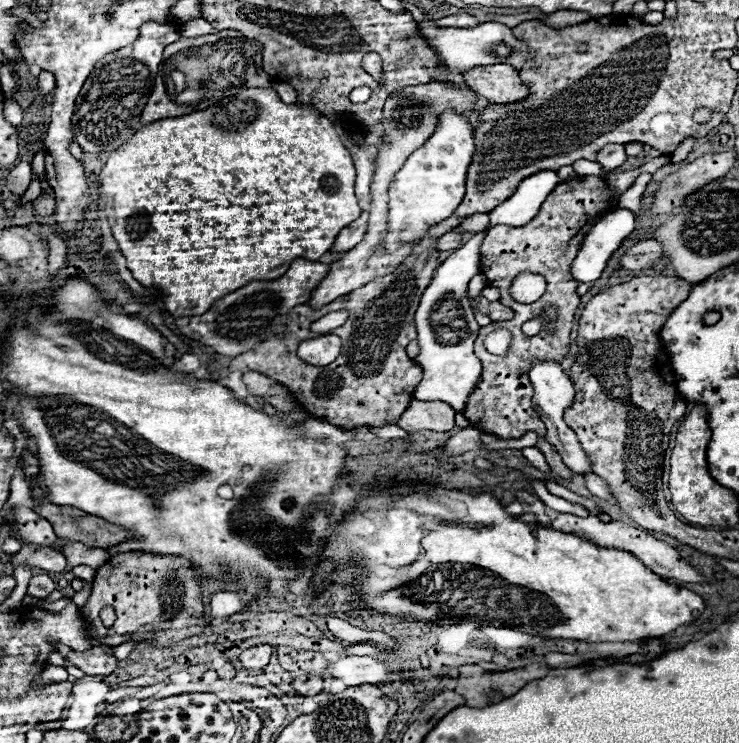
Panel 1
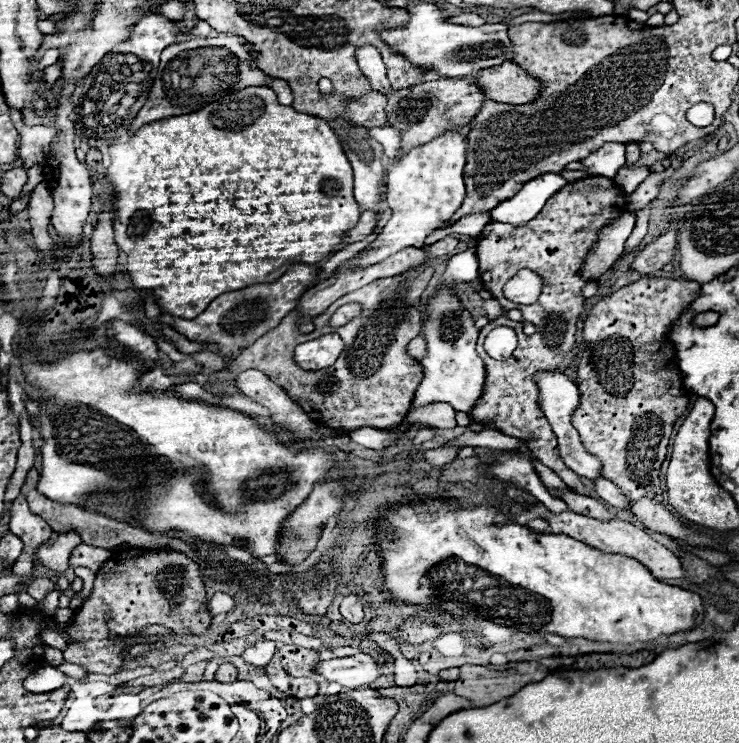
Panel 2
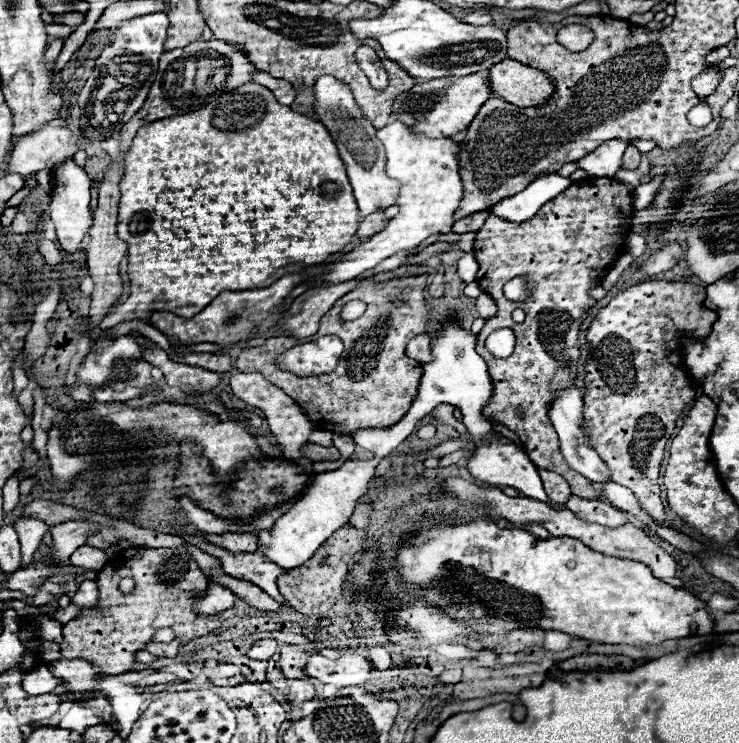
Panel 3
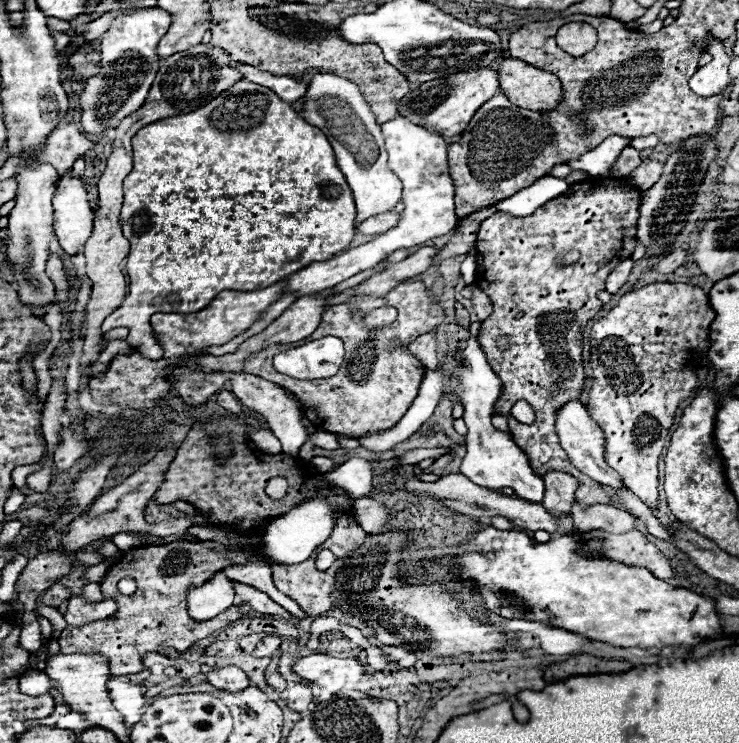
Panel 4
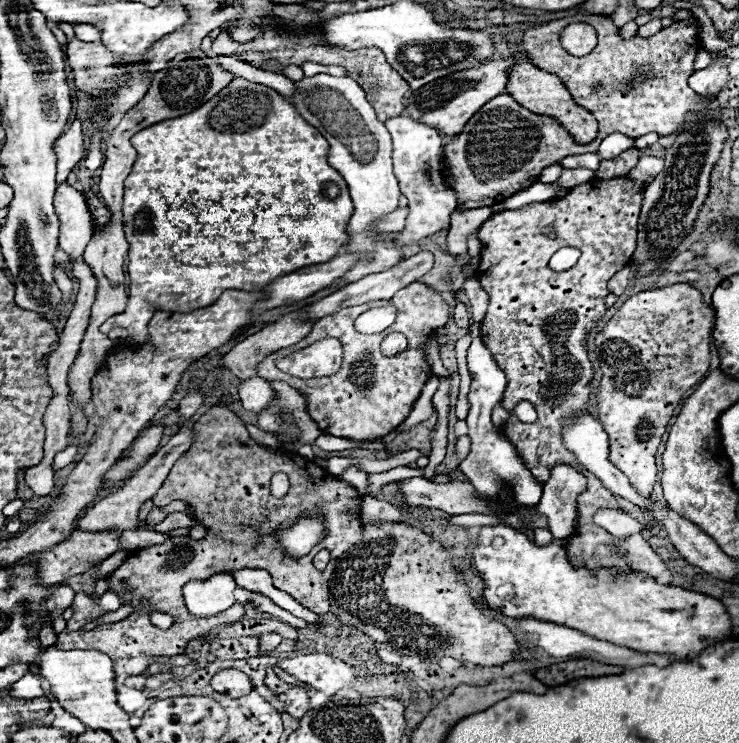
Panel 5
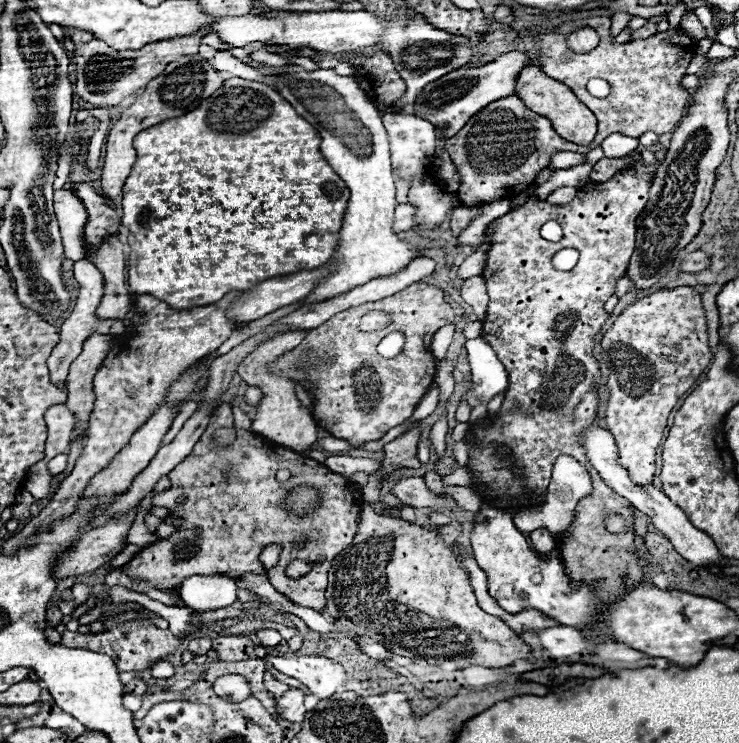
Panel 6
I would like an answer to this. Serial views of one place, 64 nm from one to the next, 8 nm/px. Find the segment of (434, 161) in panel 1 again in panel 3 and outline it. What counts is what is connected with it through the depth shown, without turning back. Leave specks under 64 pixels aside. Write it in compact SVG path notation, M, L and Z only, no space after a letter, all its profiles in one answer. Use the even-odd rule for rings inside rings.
M392 120L384 128L380 128L378 138L382 140L386 156L388 156L386 172L392 178L400 180L402 184L400 194L396 198L396 206L400 208L400 212L390 220L386 230L372 236L368 242L362 242L352 252L344 254L342 260L334 262L330 268L326 264L308 266L304 284L316 282L316 286L330 286L336 282L352 280L360 272L366 272L374 268L376 264L380 264L384 258L400 250L416 248L428 236L452 232L452 224L456 222L454 212L462 200L462 182L458 176L458 160L456 160L460 146L452 142L450 138L430 139L415 134L400 120Z

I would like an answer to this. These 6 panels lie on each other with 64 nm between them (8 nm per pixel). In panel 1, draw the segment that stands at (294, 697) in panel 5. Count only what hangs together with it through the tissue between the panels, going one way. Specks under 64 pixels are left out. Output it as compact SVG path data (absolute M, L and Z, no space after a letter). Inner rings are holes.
M298 676L292 682L292 688L294 688L294 692L298 696L316 696L316 694L322 692L322 684L324 684L324 680L318 678L318 676L314 676L314 678L310 678L310 676Z

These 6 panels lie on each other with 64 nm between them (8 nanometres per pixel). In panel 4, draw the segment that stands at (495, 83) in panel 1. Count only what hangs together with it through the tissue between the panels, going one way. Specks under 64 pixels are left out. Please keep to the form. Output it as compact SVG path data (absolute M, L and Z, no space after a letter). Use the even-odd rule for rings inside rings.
M506 58L500 62L498 72L502 92L520 108L548 112L556 110L556 106L562 102L562 84L546 70L522 60Z

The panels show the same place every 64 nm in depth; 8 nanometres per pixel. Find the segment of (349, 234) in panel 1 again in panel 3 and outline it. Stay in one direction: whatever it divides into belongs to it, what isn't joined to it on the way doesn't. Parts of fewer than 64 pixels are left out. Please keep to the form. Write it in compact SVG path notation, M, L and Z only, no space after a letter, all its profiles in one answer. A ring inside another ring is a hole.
M374 212L370 216L366 216L362 222L360 222L360 228L356 232L358 238L364 238L364 236L374 236L378 234L380 230L384 230L384 226L388 226L388 218L384 216L384 212Z

